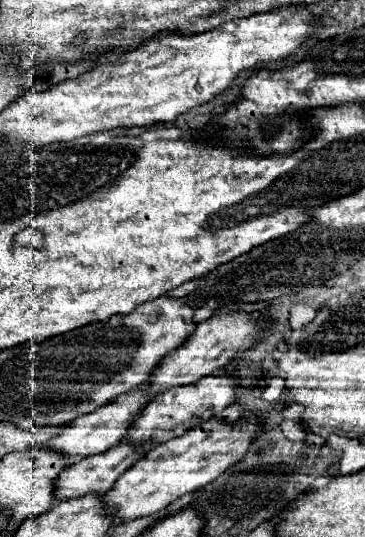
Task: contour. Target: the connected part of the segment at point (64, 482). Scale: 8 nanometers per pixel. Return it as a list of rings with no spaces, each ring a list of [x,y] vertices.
[[[119,443],[119,445],[111,447],[105,453],[99,453],[99,455],[93,455],[93,457],[83,457],[77,463],[71,463],[69,467],[65,467],[61,471],[61,475],[57,475],[57,479],[55,479],[55,497],[59,501],[67,501],[67,499],[85,497],[89,493],[105,495],[113,487],[117,477],[123,471],[127,471],[135,461],[139,461],[143,457],[143,453],[145,453],[143,447],[133,447],[129,443]]]

